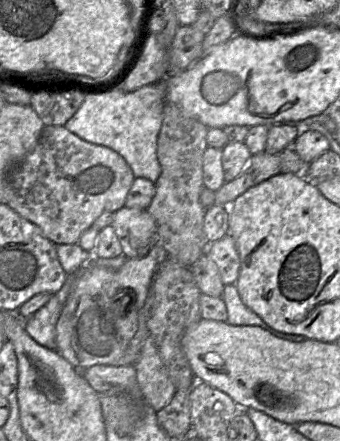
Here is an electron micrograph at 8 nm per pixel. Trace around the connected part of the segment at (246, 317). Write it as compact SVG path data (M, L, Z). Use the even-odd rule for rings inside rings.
M235 284L224 286L222 299L227 308L227 323L231 325L259 326L278 338L292 342L301 342L307 339L301 335L282 333L268 326L255 312L242 302Z

